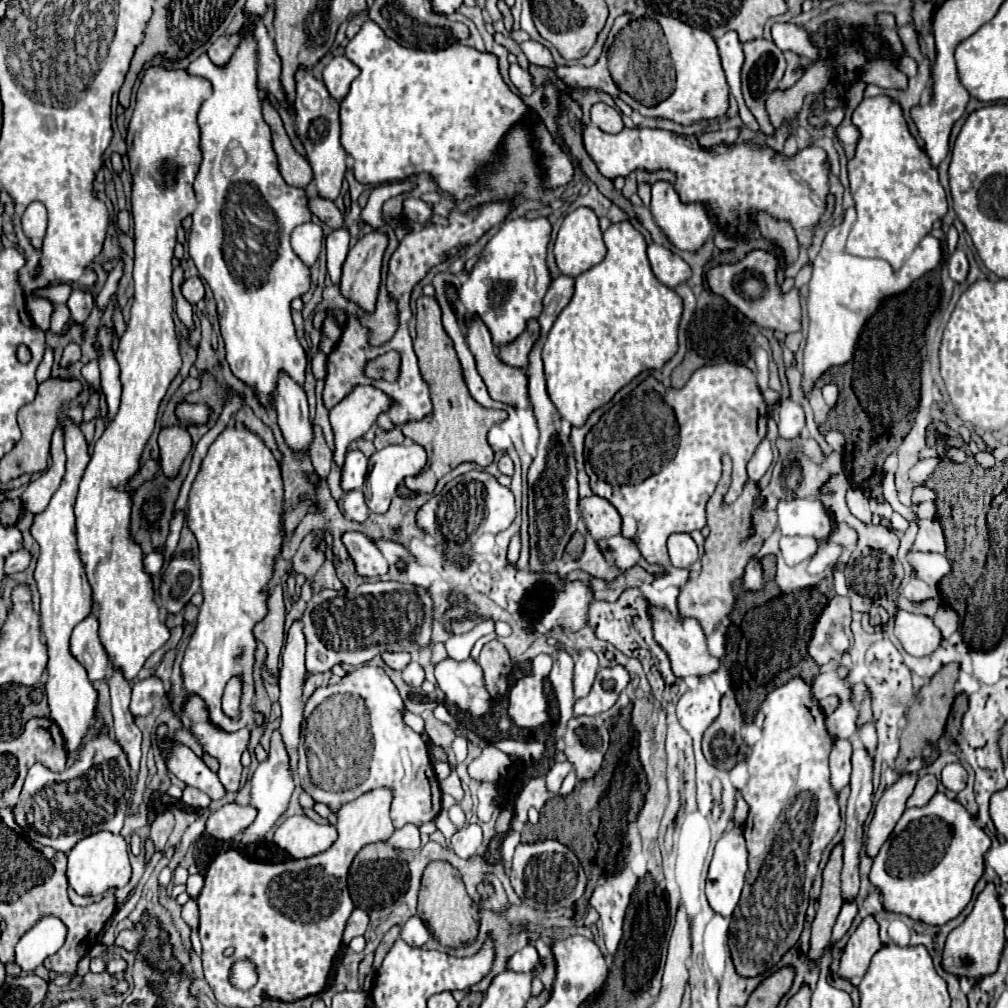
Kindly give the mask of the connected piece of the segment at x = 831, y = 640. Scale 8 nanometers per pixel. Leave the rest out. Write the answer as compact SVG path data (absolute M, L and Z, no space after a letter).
M832 598L830 604L824 608L822 616L818 618L812 640L808 644L808 654L818 666L824 666L832 660L840 662L840 658L848 652L848 648L854 642L850 622L852 610L848 598Z

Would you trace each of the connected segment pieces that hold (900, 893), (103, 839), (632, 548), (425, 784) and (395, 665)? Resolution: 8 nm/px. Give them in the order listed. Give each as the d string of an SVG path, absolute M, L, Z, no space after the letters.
M936 792L926 806L908 808L896 822L890 838L880 848L870 870L870 882L882 892L884 908L906 914L926 924L946 924L956 918L972 898L972 890L984 874L984 854L990 848L990 838L978 828L972 816L958 800L950 800Z
M90 834L84 842L78 842L68 854L68 882L80 896L98 896L112 888L122 888L130 880L128 844L120 834Z
M616 534L606 540L610 552L604 552L606 558L614 558L614 564L618 568L632 568L640 560L640 552L634 544L634 540L624 538L622 534Z
M360 666L352 672L348 672L338 684L326 686L326 694L360 694L364 698L364 704L368 706L368 720L372 730L372 762L368 762L368 778L360 782L360 786L352 786L352 790L320 790L308 774L308 766L298 766L300 784L306 794L314 798L314 802L324 802L330 806L332 812L336 812L344 802L350 802L358 798L360 794L374 790L376 786L392 786L394 790L394 810L392 820L396 828L402 828L404 824L412 822L416 826L422 826L434 818L434 792L436 792L436 814L440 812L440 786L438 778L434 780L434 768L430 762L430 754L426 748L426 742L416 734L410 726L404 722L404 702L400 698L398 688L390 680L390 676L382 668L374 666Z
M384 652L382 658L392 670L404 670L410 664L410 654L408 652Z

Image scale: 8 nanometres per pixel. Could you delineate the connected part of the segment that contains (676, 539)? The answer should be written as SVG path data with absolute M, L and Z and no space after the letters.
M672 534L668 538L668 556L676 568L690 568L700 558L696 542L688 534Z

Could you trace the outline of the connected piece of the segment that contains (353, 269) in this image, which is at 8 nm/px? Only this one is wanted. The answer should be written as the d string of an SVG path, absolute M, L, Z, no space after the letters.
M372 230L350 248L342 268L342 294L366 312L374 312L386 246L388 236L380 230Z

